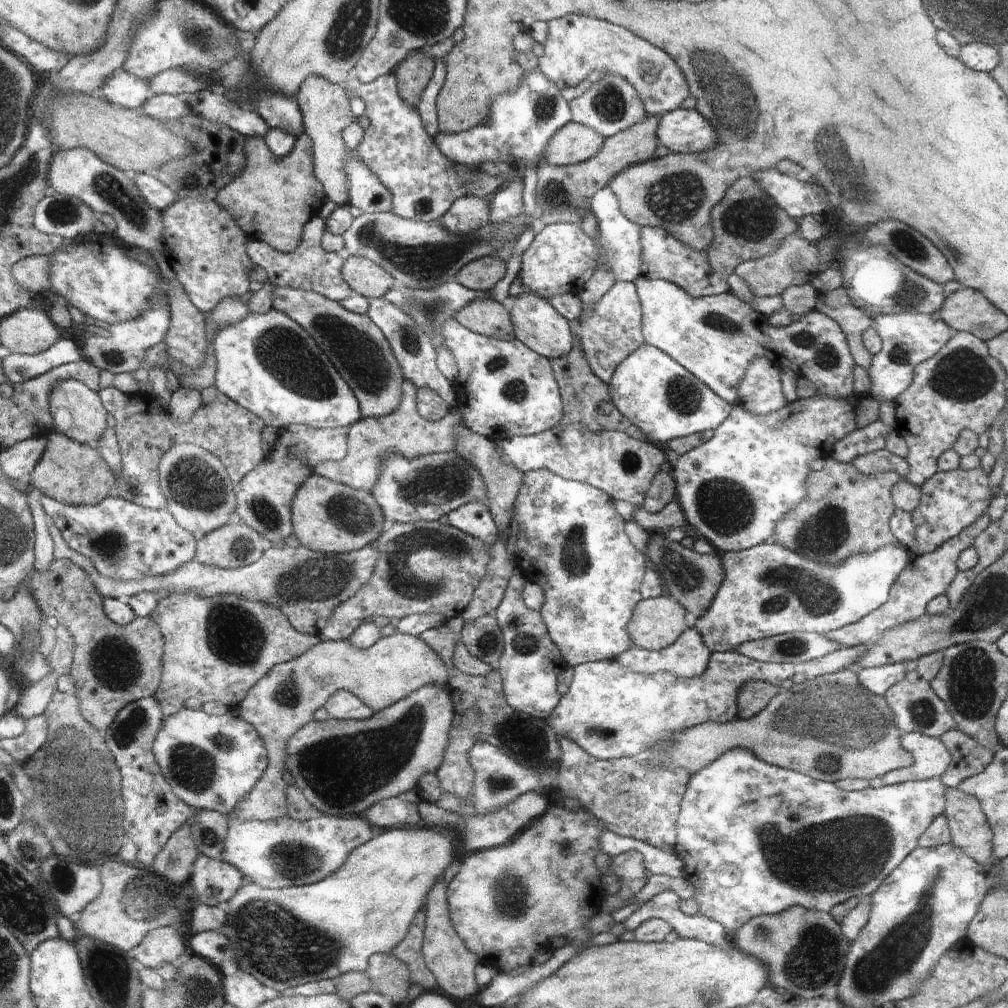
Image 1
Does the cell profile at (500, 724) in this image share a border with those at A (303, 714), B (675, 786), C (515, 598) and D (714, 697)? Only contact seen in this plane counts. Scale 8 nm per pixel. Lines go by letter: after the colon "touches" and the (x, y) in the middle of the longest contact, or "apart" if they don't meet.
A: touches (448, 675)
B: touches (559, 749)
C: touches (511, 705)
D: touches (552, 726)

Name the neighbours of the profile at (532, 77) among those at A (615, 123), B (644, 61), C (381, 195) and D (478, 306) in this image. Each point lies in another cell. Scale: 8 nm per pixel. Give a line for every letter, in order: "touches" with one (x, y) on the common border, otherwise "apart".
A: touches (570, 111)
B: touches (548, 78)
C: touches (430, 135)
D: apart

